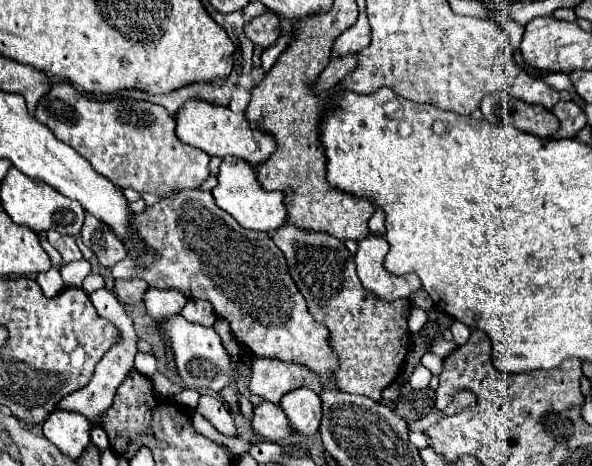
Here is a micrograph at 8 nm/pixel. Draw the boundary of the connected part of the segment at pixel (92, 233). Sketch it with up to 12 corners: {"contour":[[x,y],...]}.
{"contour":[[85,216],[81,238],[103,268],[127,256],[117,236]]}

